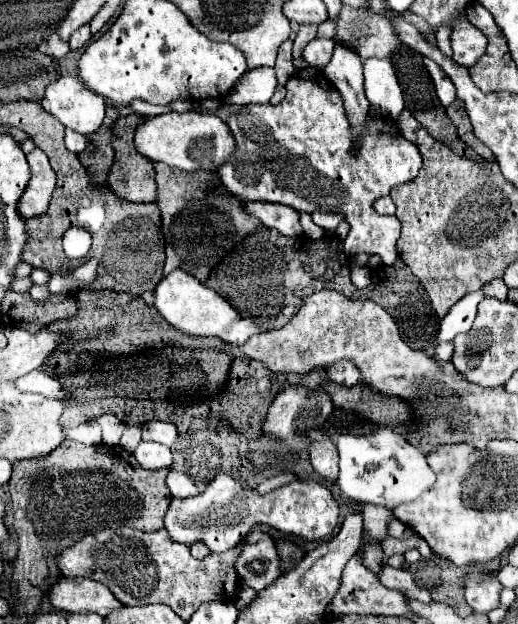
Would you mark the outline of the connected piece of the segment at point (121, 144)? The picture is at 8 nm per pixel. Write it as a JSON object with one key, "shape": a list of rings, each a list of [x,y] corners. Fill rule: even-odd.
{"shape":[[[139,114],[119,116],[119,120],[113,124],[113,150],[115,150],[115,162],[111,166],[111,172],[107,176],[107,184],[115,194],[129,202],[155,202],[157,200],[157,182],[155,182],[155,168],[153,160],[147,156],[141,156],[133,144],[133,136],[139,124],[143,124],[145,118]],[[127,130],[131,130],[127,134]]]}

